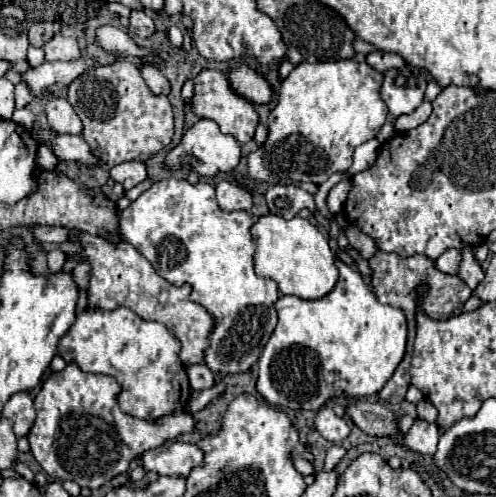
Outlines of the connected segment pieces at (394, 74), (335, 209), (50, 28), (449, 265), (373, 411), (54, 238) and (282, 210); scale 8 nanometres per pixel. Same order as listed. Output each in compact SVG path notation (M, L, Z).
M402 66L398 70L392 68L384 72L380 98L386 102L388 112L398 118L400 114L414 112L422 104L426 84L426 70L418 70L414 66Z
M342 180L330 190L330 194L326 198L326 206L328 206L330 214L338 214L342 210L348 192L350 192L350 180Z
M34 22L28 30L28 38L32 46L44 46L44 42L48 42L58 32L60 32L58 22Z
M446 250L440 258L434 260L434 266L436 270L440 272L446 272L446 274L456 274L458 266L460 266L460 260L462 260L462 254L458 250Z
M356 402L348 406L348 418L356 422L356 426L372 436L392 436L398 432L396 416L384 404L376 402Z
M32 226L32 236L40 242L66 242L68 230L62 226Z
M290 184L290 186L272 186L266 190L266 204L272 214L278 214L282 218L294 218L302 208L316 210L314 196L304 192L302 188Z

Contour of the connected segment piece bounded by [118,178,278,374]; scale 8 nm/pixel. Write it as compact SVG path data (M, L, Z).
M176 178L154 182L146 192L140 194L138 200L118 212L118 228L122 238L142 252L156 274L168 280L172 286L182 286L188 282L192 286L190 300L204 306L214 318L208 348L204 350L204 364L212 374L248 372L258 362L278 322L274 310L274 302L278 300L278 284L270 278L260 278L254 274L252 258L256 244L250 236L252 224L254 218L248 212L222 212L210 184L190 184L188 180Z

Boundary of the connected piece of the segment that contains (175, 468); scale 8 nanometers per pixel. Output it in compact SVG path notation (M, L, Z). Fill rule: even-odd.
M174 442L174 444L164 444L160 448L148 450L146 454L140 456L144 470L152 470L164 476L188 476L192 468L202 466L204 462L204 452L196 444L186 444L186 442Z

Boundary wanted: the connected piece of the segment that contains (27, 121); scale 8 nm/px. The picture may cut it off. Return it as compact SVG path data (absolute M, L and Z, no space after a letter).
M28 108L14 110L12 120L14 120L14 122L18 122L20 126L26 126L26 130L32 130L32 126L34 126L34 114L32 114Z

